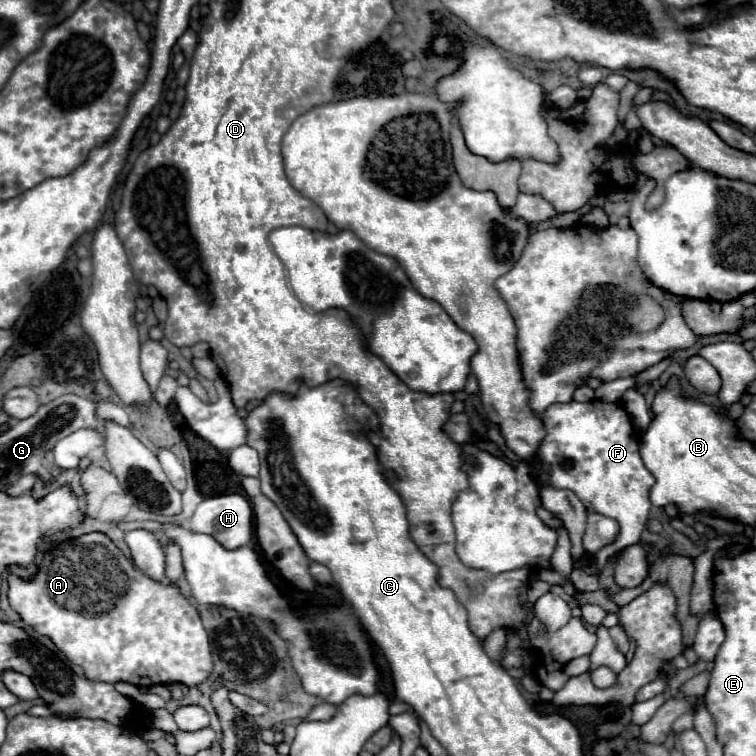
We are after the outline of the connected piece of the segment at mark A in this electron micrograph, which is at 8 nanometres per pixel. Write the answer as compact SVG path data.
M89 532L89 534L83 534L79 538L71 538L71 540L65 540L61 544L57 544L55 548L51 548L49 552L45 552L39 568L37 568L37 574L31 578L31 580L23 580L19 576L13 576L9 574L7 576L7 584L9 584L9 592L7 592L7 598L9 598L9 604L11 608L21 616L21 620L25 624L29 624L35 632L39 632L41 636L47 636L51 638L51 642L77 666L83 668L85 676L89 680L95 680L95 682L109 682L109 684L115 684L115 682L131 682L139 688L149 688L153 686L153 682L163 682L163 684L173 684L173 682L179 682L179 684L185 684L185 686L195 686L195 684L201 684L203 680L207 680L207 676L211 674L213 670L213 658L211 658L211 650L209 650L209 638L207 638L207 632L201 624L201 618L199 618L199 612L189 604L189 600L179 592L177 586L169 586L169 584L161 584L161 582L155 582L151 578L147 578L143 572L135 570L133 562L129 558L123 556L123 552L109 540L107 534L103 532Z

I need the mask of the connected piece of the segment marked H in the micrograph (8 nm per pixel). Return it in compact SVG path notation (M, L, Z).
M241 494L207 498L197 506L191 530L213 536L227 550L249 546L253 544L253 510Z

